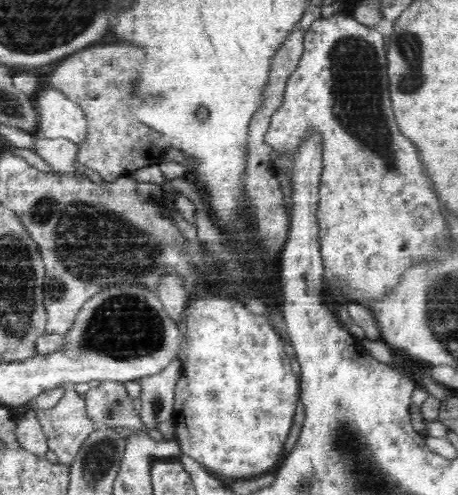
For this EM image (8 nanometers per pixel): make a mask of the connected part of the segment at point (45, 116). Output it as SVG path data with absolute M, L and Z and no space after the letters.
M42 80L42 90L38 94L38 104L42 106L42 112L39 113L39 135L46 139L55 139L58 137L67 138L76 144L81 144L85 140L85 130L87 122L84 111L79 104L70 100L63 92L48 88L48 80Z

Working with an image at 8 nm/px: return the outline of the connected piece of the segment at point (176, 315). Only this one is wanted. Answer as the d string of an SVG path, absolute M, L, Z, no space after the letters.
M175 276L162 278L160 284L161 289L157 295L164 307L164 312L177 324L185 316L185 310L189 301L188 291L186 291L181 279L175 278Z

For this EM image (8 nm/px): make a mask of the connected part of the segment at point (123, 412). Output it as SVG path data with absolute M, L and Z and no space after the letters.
M104 381L99 386L92 387L86 394L83 394L85 409L88 418L100 424L116 428L124 427L131 430L142 428L142 419L138 411L134 409L133 400L128 396L127 390L118 381Z

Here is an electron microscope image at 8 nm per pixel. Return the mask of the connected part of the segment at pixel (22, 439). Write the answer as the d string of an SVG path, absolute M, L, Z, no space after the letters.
M33 409L17 414L15 433L24 450L36 456L46 456L49 444Z

